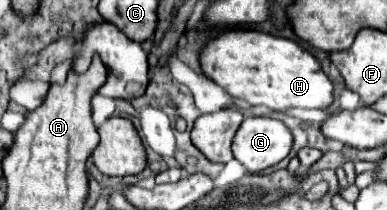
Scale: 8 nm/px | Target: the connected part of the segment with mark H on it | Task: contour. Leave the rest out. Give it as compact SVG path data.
M228 30L208 42L202 50L200 64L204 74L222 86L230 96L252 106L266 106L270 110L326 110L334 102L334 86L324 74L320 62L288 38L270 36L258 30Z

